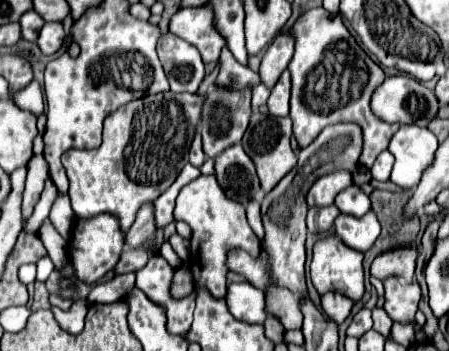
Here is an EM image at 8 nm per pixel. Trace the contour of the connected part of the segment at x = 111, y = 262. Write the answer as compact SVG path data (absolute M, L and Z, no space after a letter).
M95 216L93 220L77 220L67 246L75 278L85 284L99 282L107 272L115 268L121 248L123 248L123 234L117 228L117 220L113 220L113 216Z

